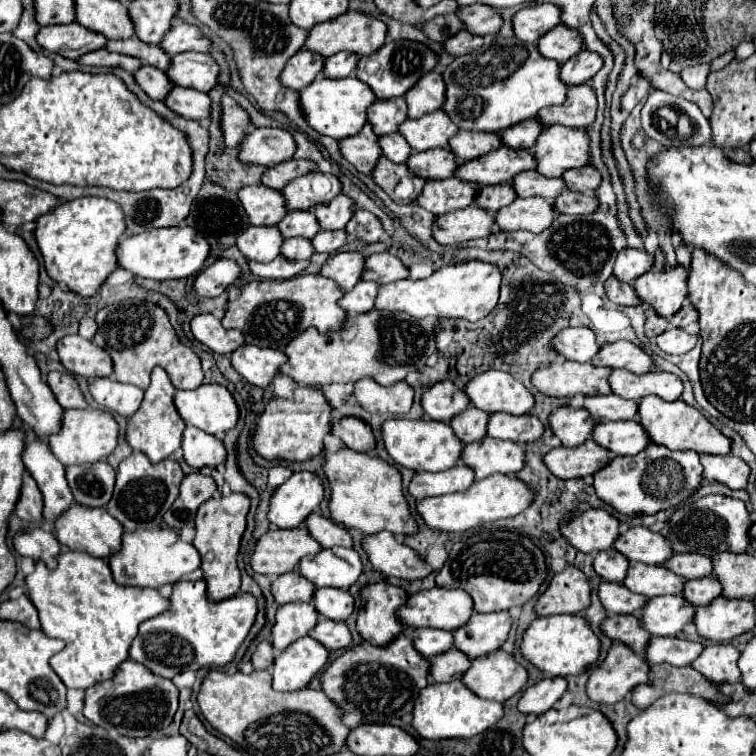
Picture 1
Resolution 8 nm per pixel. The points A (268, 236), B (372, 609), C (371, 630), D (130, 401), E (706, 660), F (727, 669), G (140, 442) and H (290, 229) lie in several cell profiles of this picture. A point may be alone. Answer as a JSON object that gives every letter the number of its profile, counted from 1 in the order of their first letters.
{"A":1,"B":2,"C":2,"D":3,"E":4,"F":4,"G":5,"H":6}

